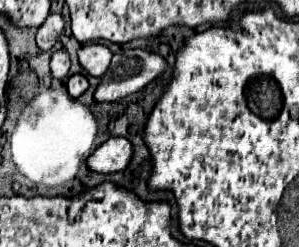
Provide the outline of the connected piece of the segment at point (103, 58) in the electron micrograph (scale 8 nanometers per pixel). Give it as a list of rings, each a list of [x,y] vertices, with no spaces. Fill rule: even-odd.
[[[86,44],[80,52],[80,64],[90,76],[102,76],[112,60],[112,50],[104,44]]]

